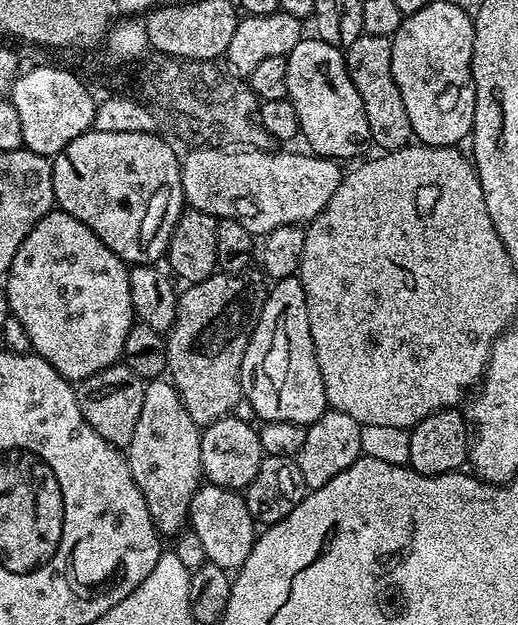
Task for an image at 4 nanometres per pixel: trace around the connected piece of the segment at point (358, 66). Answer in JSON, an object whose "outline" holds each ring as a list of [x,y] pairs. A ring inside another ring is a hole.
{"outline":[[[361,34],[352,44],[345,47],[348,76],[364,104],[364,116],[368,120],[370,142],[378,145],[379,151],[399,150],[411,145],[414,133],[412,120],[408,120],[408,111],[404,109],[404,100],[400,100],[400,88],[392,76],[392,41],[384,36]]]}

